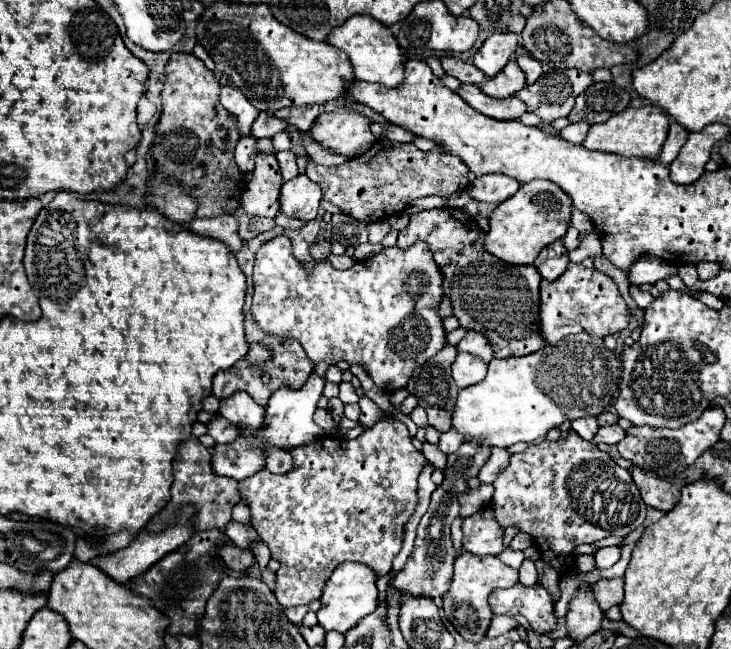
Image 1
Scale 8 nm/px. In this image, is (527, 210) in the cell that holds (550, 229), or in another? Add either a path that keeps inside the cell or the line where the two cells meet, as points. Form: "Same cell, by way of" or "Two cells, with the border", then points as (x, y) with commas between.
Same cell, by way of (531, 231)

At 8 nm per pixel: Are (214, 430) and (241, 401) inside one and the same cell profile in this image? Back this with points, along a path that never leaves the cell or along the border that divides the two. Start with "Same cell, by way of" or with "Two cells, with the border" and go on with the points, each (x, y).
Two cells, with the border (219, 416), (234, 422), (234, 424), (240, 429), (240, 436)

